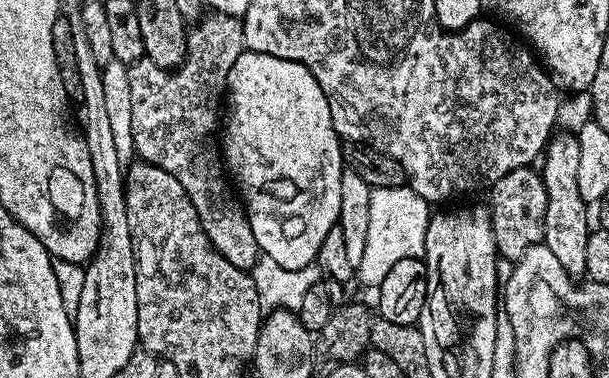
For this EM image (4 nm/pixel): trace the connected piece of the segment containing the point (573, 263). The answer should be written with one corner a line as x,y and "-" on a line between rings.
555,134
546,145
541,163
540,174
544,181
544,189
548,193
548,213
544,217
545,245
548,249
552,249
556,261
564,265
569,275
585,276
588,237
592,224
586,220
588,204
580,197
580,185
576,181
576,176
580,174
580,145
577,134

